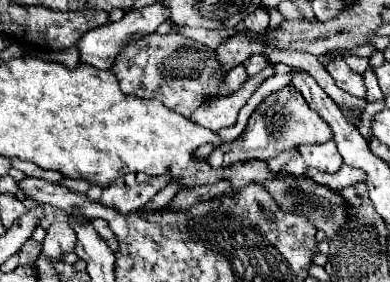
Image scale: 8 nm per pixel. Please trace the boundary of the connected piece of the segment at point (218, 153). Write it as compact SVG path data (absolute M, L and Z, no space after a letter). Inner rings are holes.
M285 85L281 91L265 97L259 111L263 111L263 115L253 113L249 117L249 127L253 125L253 129L245 129L245 133L239 139L219 145L207 157L207 163L211 167L219 169L219 167L229 167L231 163L253 161L253 159L265 161L269 157L275 157L277 153L283 153L285 149L291 149L297 145L325 143L331 139L331 129L325 125L325 121L315 111L309 109L309 105L303 101L303 95L297 93L297 89L293 85Z

